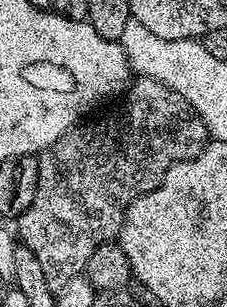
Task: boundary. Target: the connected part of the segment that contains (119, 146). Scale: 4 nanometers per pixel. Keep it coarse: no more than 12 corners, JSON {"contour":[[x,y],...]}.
{"contour":[[127,85],[37,155],[16,238],[51,284],[208,135],[184,96]]}

